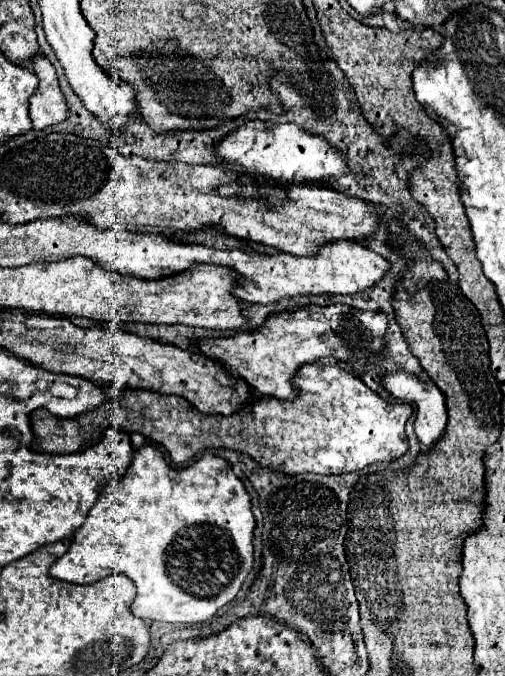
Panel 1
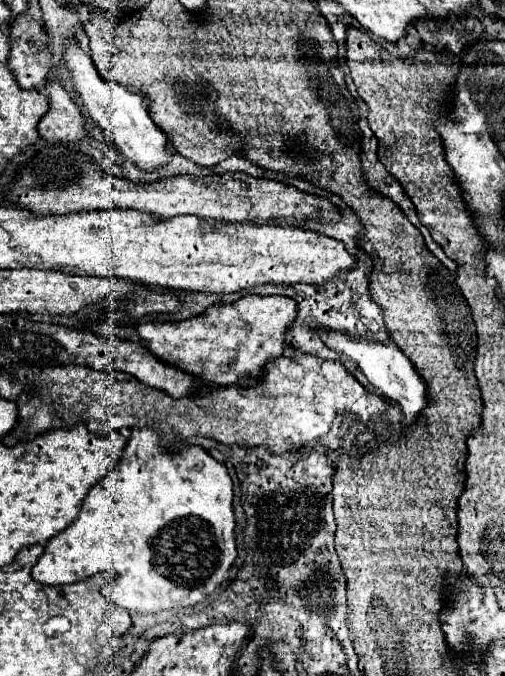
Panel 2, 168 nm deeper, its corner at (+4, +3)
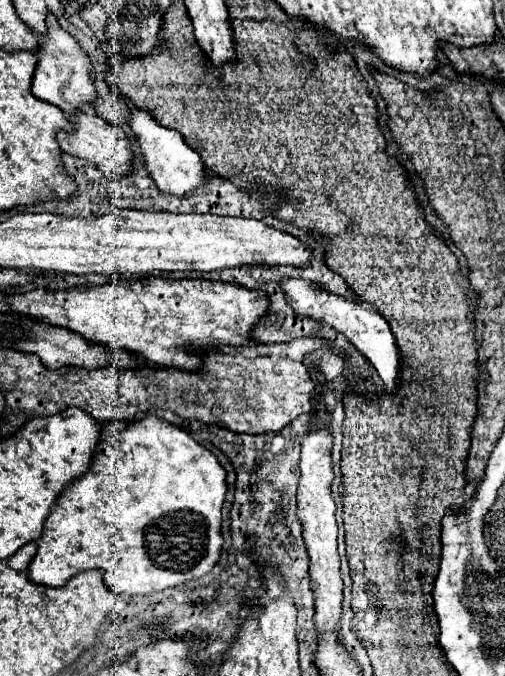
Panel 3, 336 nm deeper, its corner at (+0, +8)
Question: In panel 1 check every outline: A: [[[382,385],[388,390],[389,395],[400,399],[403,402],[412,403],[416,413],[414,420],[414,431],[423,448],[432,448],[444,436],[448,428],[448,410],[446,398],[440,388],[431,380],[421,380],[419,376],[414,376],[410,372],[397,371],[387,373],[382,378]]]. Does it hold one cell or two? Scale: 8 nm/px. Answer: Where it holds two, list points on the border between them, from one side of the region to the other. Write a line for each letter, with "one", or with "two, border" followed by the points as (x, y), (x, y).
A: one

